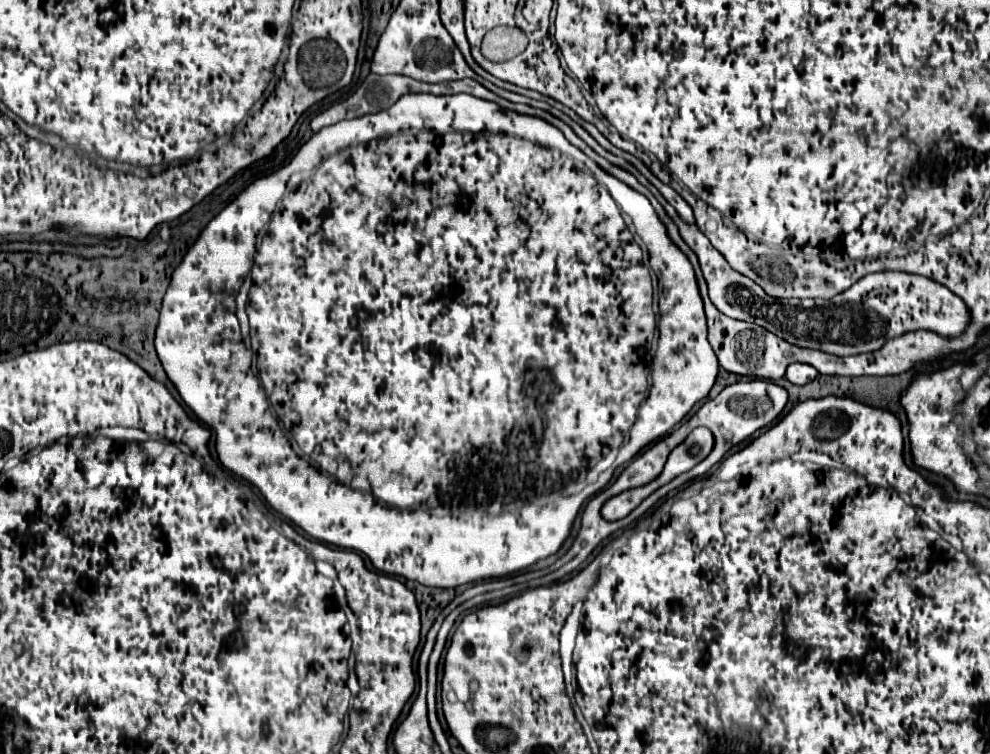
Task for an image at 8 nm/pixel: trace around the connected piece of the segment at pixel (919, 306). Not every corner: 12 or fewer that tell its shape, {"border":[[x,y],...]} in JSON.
{"border":[[678,222],[714,306],[834,356],[908,330],[958,336],[964,302],[906,272],[772,298]]}

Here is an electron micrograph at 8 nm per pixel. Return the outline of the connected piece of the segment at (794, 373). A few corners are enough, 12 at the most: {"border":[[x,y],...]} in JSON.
{"border":[[790,364],[786,378],[804,386],[818,372],[808,364]]}

